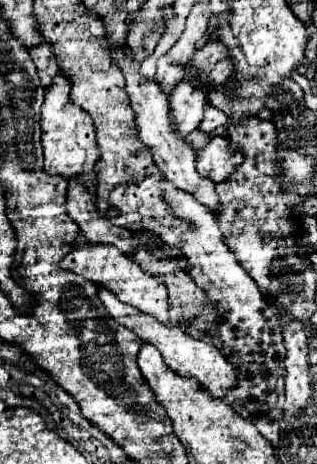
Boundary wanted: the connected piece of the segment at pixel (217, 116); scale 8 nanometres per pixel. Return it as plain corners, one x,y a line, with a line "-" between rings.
206,107
206,115
204,115
204,121
200,123
200,129
204,131
204,133
214,133
216,131
216,127
222,127
222,125
226,125
230,121
230,117
224,113
224,111
220,111
220,109
216,109
216,107

